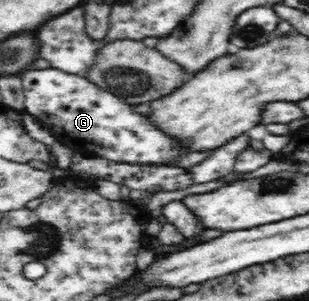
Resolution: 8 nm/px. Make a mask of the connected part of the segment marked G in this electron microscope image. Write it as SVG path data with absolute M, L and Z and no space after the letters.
M58 68L29 69L19 74L24 96L25 111L53 132L56 140L65 146L87 157L105 158L115 163L147 164L166 166L168 160L173 160L188 152L178 150L174 142L166 134L160 132L145 116L139 116L131 109L132 105L117 98L111 92L99 88L85 76L69 74Z

